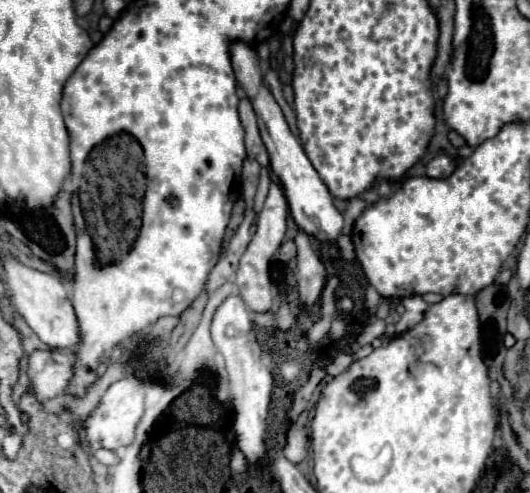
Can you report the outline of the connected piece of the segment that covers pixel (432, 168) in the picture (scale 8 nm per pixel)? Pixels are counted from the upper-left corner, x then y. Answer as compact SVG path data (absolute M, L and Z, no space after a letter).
M438 154L434 156L428 164L426 164L426 176L430 178L448 178L452 172L454 172L454 162L452 158L448 158L446 154Z

